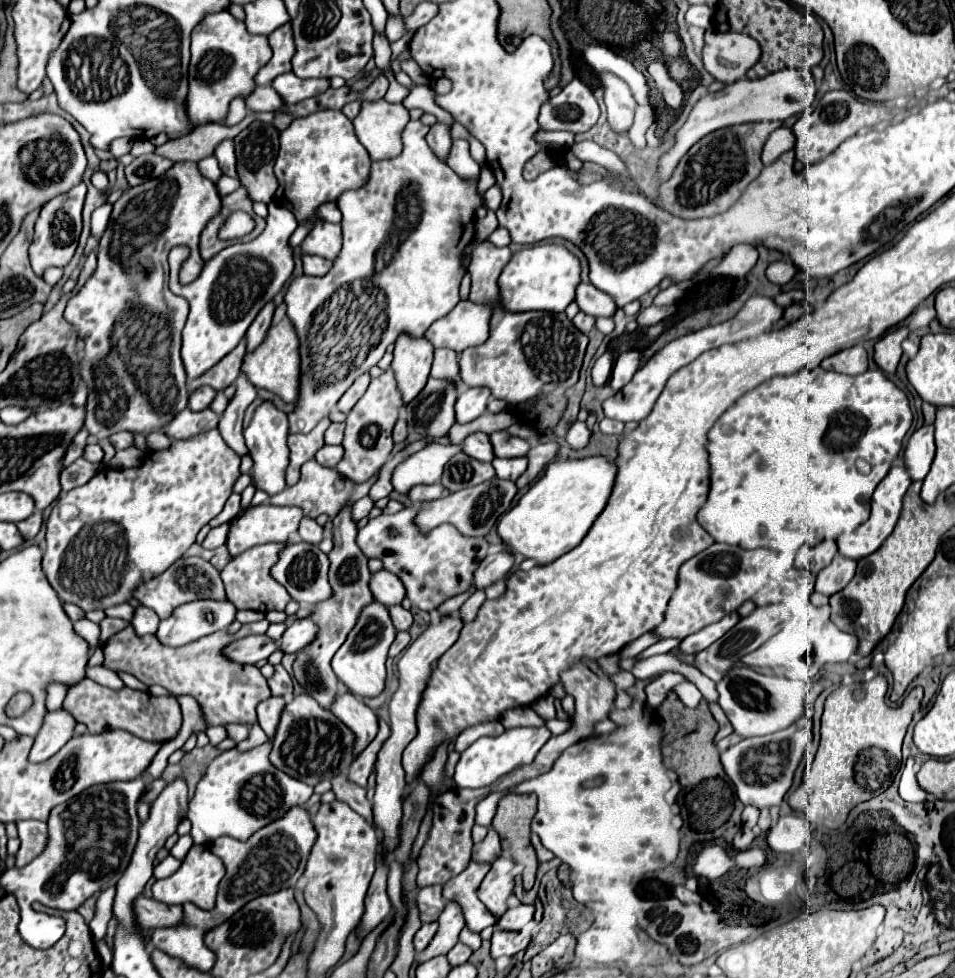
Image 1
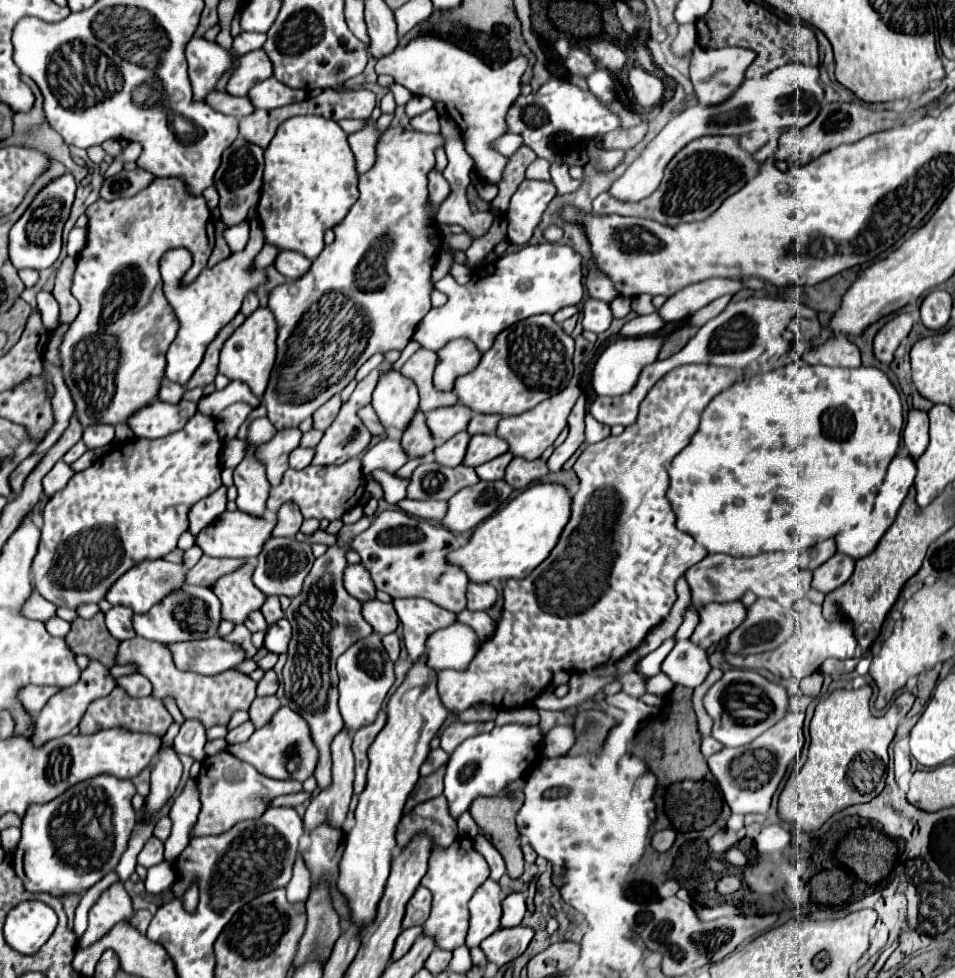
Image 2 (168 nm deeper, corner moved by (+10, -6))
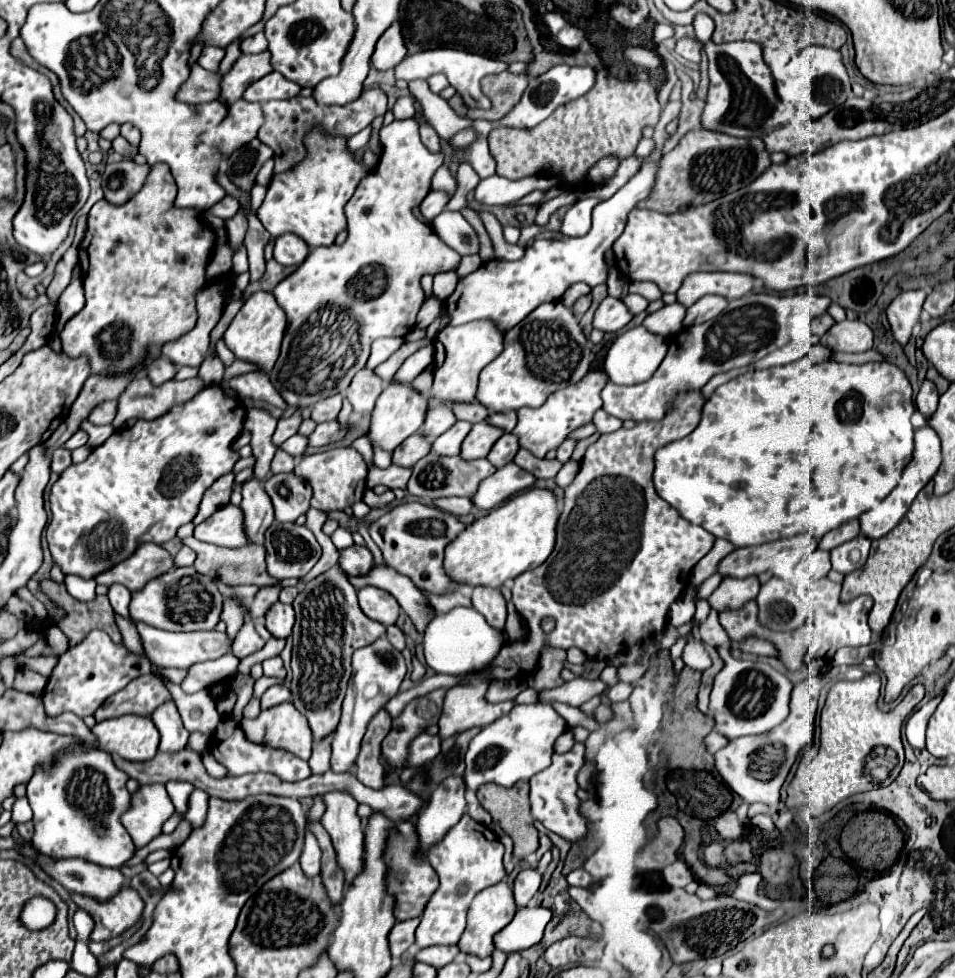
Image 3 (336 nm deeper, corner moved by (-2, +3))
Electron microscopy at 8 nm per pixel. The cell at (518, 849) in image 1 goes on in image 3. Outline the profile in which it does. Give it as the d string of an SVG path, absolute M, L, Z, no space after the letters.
M517 783L513 787L501 787L501 785L481 785L477 791L477 799L493 817L493 821L513 839L515 859L525 859L529 853L533 853L539 847L539 835L533 825L533 817L529 813L529 783Z

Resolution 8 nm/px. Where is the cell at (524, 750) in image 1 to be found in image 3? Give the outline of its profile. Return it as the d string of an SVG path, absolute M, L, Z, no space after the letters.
M547 703L515 705L505 717L499 717L473 737L465 755L467 769L463 781L467 789L477 791L485 783L513 787L517 781L529 781L535 773L549 767L553 743L565 729L565 719Z

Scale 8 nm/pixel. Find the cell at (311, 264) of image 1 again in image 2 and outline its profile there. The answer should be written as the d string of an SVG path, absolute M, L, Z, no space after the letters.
M281 250L281 252L277 254L273 266L275 266L285 278L297 280L297 278L301 278L301 276L309 270L311 260L307 260L305 256L297 254L297 252L293 252L293 250L291 250L291 252L289 252L289 250Z

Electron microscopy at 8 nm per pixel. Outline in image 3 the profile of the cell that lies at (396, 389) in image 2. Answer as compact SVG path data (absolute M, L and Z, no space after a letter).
M393 381L389 383L383 393L377 399L377 405L373 409L373 417L371 417L371 431L369 431L369 439L373 445L379 445L387 451L393 451L397 445L401 445L409 435L417 433L425 421L425 413L427 413L427 397L419 391L415 391L409 383L399 383Z

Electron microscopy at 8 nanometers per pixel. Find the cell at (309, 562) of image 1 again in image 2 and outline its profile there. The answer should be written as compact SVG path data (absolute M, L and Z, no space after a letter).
M269 538L257 556L257 568L253 572L253 584L265 594L265 596L297 596L301 592L303 580L309 574L313 566L313 552L311 544L299 542L295 538Z

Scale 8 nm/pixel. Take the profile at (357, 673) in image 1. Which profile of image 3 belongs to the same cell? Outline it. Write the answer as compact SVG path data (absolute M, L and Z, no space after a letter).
M381 637L375 643L353 653L353 679L349 683L347 697L343 701L341 723L337 727L337 733L335 733L335 739L331 745L333 747L331 771L345 773L353 767L369 721L385 707L385 703L391 697L395 697L399 693L399 685L401 685L405 673L407 673L405 659L403 659L401 651L397 651L397 649L393 649L393 645L389 645L387 637Z

